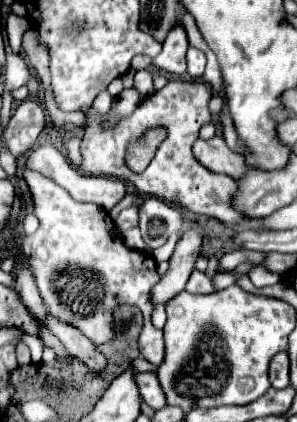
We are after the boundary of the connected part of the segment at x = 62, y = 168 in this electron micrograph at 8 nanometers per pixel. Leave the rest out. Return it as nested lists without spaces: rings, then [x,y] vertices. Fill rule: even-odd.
[[[44,144],[44,146],[36,146],[32,152],[30,152],[30,158],[28,158],[28,168],[30,170],[36,170],[40,174],[44,174],[46,178],[54,180],[56,184],[60,184],[64,190],[68,190],[74,200],[78,202],[92,202],[96,206],[102,206],[104,210],[110,210],[114,204],[118,204],[124,194],[126,194],[126,186],[122,180],[114,180],[114,178],[108,178],[108,176],[88,176],[88,174],[82,174],[80,170],[72,168],[68,164],[68,160],[64,158],[64,154],[60,150],[56,150],[52,144]]]

